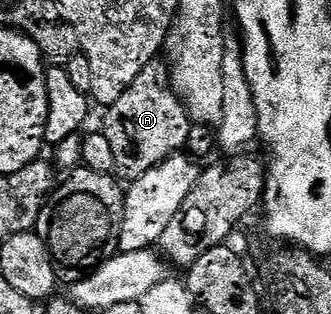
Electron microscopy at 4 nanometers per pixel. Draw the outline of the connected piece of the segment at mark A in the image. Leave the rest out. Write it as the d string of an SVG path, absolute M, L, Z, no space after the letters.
M153 61L138 73L132 85L124 88L122 97L107 108L102 133L110 141L114 153L116 171L124 174L128 181L150 173L171 155L185 146L185 139L193 134L190 118L183 99L170 86L170 67L167 62Z

